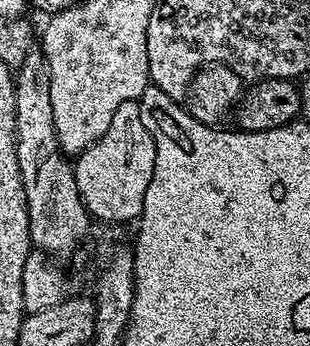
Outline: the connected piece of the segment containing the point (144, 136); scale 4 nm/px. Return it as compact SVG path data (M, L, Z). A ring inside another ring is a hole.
M122 103L108 130L74 161L78 191L89 214L100 221L135 222L146 199L146 187L150 187L154 175L155 154L154 139L142 127L139 104Z

